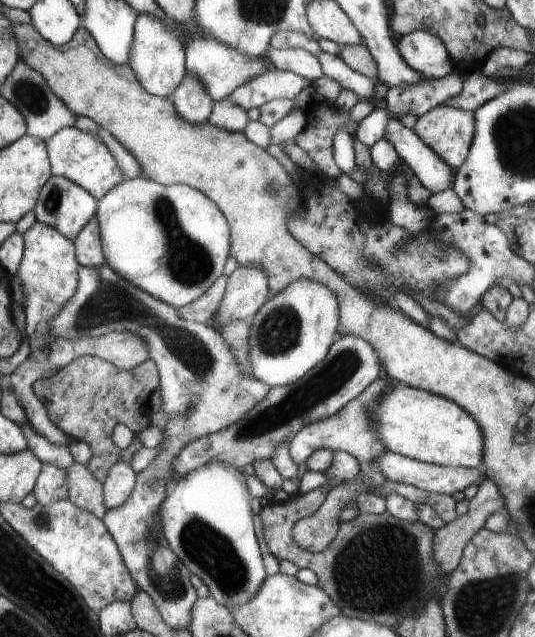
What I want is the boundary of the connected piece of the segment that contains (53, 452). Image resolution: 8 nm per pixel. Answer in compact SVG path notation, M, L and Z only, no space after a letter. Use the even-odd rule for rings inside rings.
M24 422L22 429L24 429L24 436L30 443L30 449L42 459L43 463L54 463L58 467L71 467L75 461L66 445L54 445L50 443L46 437L42 437L40 433L33 427L30 422Z

